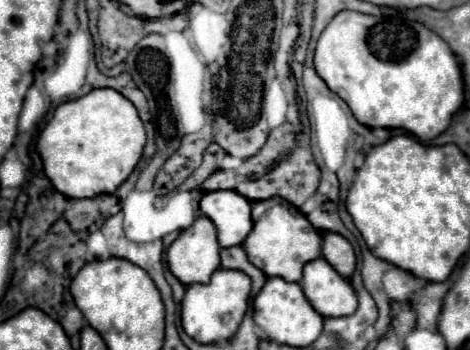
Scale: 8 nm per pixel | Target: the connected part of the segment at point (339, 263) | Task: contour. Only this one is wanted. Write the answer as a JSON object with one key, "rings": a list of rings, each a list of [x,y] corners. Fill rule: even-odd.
{"rings":[[[327,232],[323,236],[323,258],[337,272],[341,272],[341,276],[345,276],[347,280],[353,276],[355,262],[357,262],[355,260],[355,252],[353,252],[353,246],[341,234]]]}

